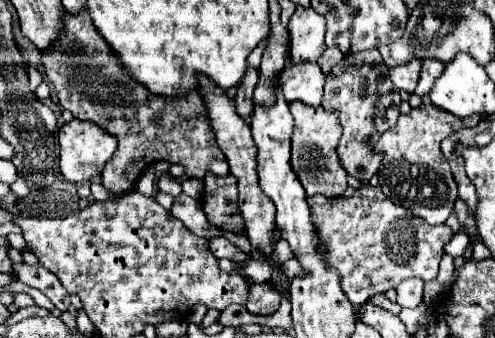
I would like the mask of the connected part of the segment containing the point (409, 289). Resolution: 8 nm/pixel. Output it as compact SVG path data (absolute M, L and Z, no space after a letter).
M417 277L403 281L397 287L397 303L401 307L417 307L423 299L423 281L419 281Z

